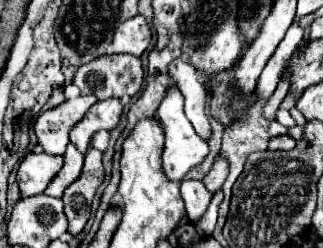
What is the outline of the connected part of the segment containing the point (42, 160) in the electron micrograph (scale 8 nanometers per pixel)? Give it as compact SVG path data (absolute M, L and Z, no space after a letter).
M29 152L17 170L17 184L21 188L21 196L41 194L51 178L61 170L63 158L49 156L45 152Z

